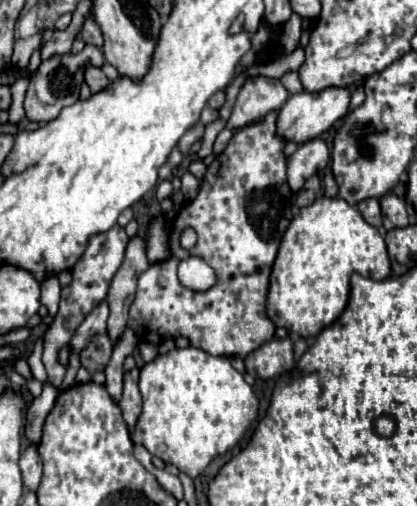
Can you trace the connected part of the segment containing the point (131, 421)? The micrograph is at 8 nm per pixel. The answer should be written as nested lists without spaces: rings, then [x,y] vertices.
[[[138,367],[124,373],[124,391],[118,405],[124,413],[124,421],[128,423],[130,429],[134,429],[136,419],[140,415],[140,407],[142,407],[142,399],[138,391]]]

